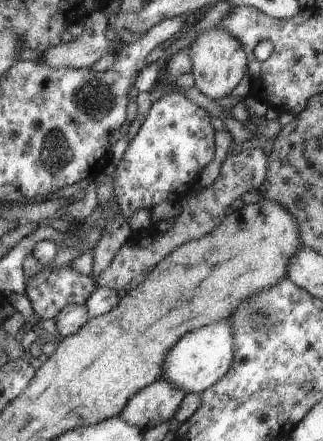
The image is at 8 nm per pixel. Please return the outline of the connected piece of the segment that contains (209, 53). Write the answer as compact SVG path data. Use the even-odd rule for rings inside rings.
M206 29L202 31L192 43L187 47L193 52L194 85L200 93L207 95L214 101L220 101L230 96L230 93L239 85L245 75L249 75L248 53L239 39L224 29Z

